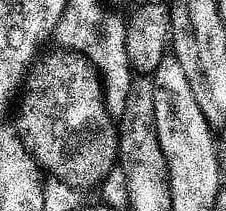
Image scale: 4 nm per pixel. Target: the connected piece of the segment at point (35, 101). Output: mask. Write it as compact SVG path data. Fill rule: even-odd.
M66 50L70 51L50 51L47 55L45 52L26 72L24 86L16 103L16 130L43 172L51 171L54 174L51 176L57 182L66 183L71 189L81 192L80 190L86 191L89 187L101 188L110 170L119 162L118 124L110 108L106 106L106 92L98 68L81 50Z

